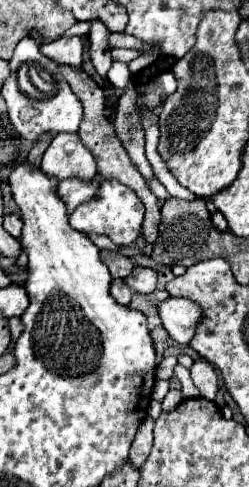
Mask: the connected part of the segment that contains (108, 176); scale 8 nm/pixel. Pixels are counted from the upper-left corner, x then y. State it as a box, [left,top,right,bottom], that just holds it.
[58,64,162,244]

